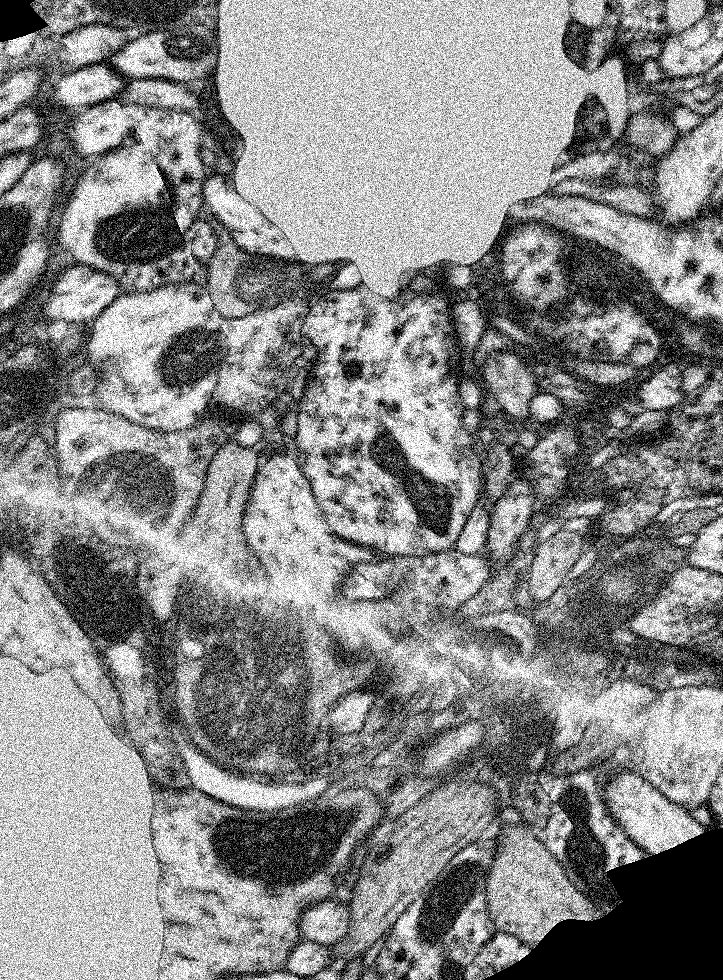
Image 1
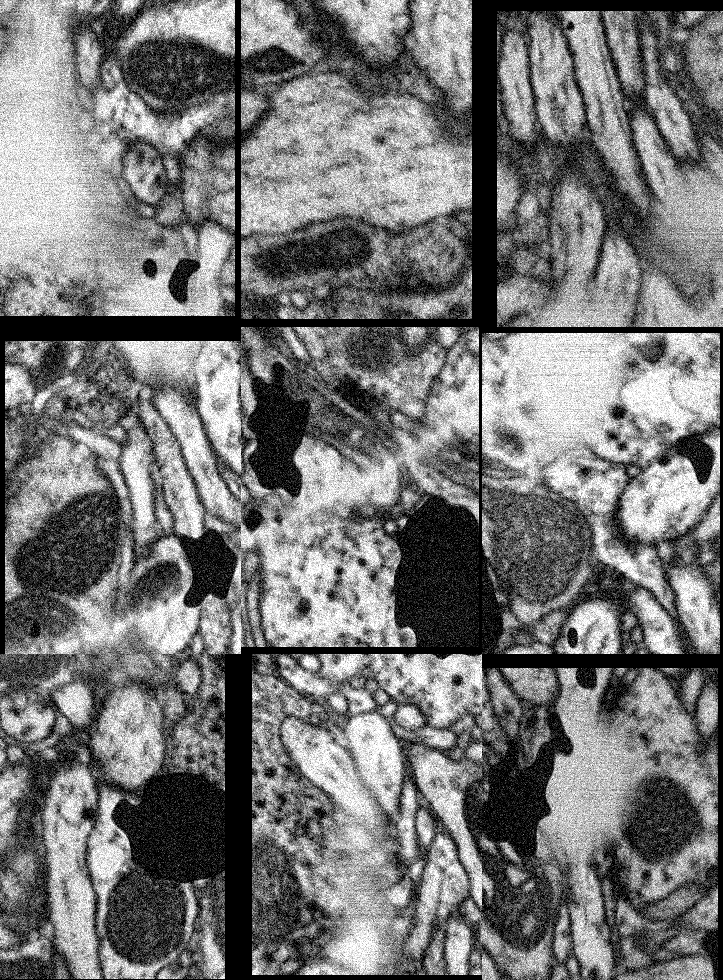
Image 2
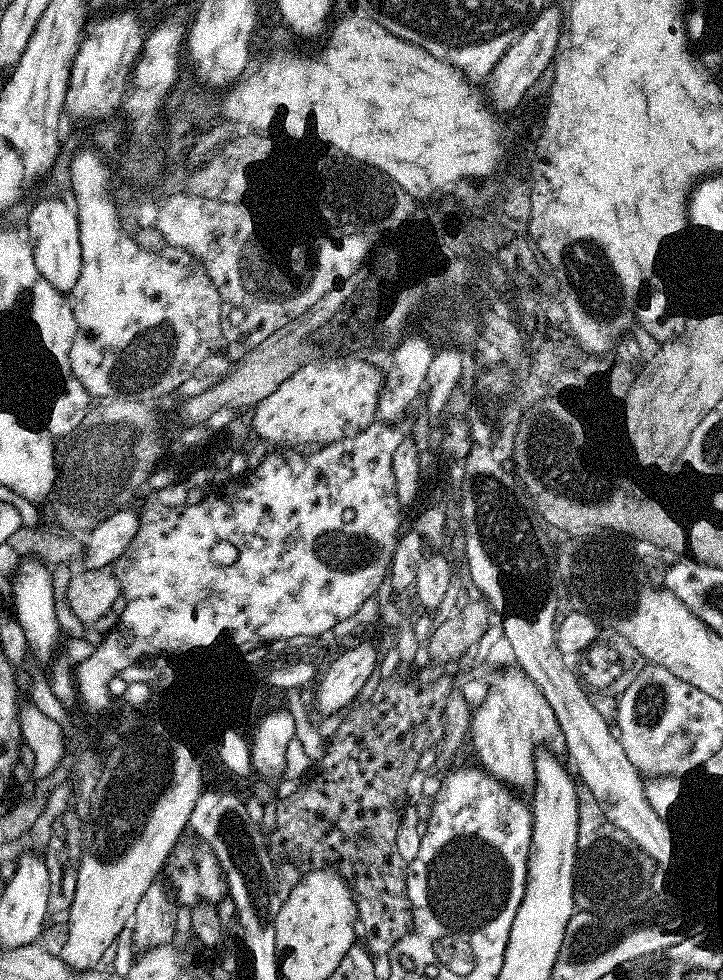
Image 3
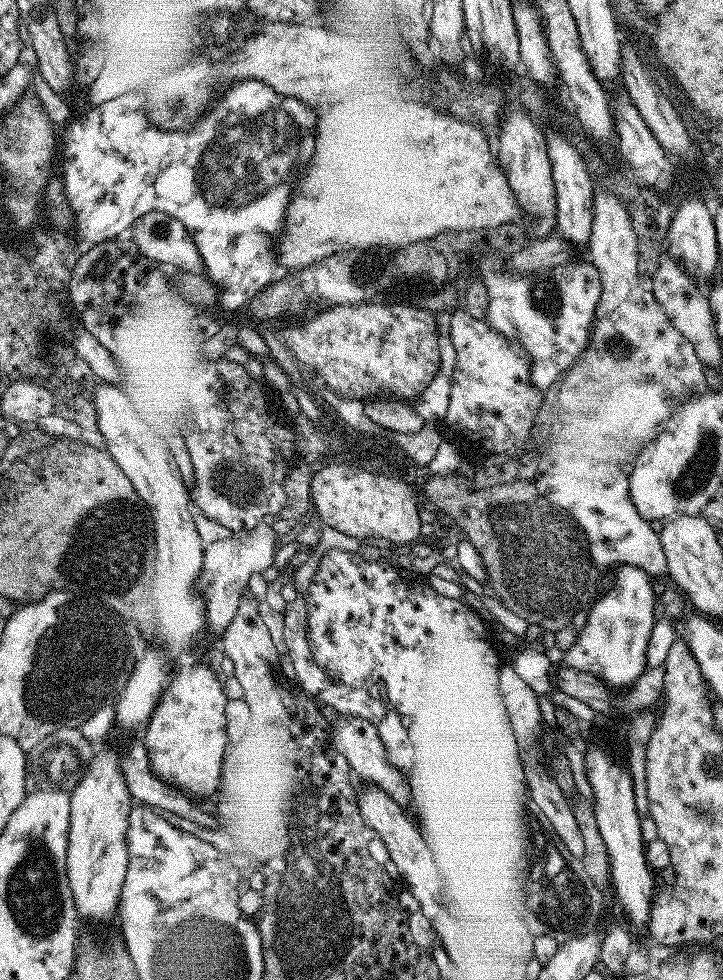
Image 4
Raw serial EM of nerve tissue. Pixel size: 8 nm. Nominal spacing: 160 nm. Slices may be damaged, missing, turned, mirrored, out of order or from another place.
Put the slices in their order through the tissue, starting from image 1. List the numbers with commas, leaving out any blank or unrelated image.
1, 3, 2, 4

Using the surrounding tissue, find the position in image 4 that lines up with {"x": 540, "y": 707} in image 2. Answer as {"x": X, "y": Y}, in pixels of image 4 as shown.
{"x": 573, "y": 706}

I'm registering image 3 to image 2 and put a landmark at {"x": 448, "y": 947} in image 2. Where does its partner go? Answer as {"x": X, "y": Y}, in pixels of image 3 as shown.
{"x": 219, "y": 868}

